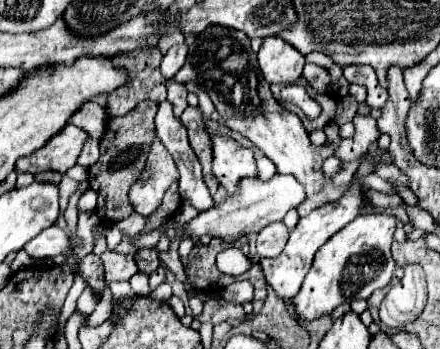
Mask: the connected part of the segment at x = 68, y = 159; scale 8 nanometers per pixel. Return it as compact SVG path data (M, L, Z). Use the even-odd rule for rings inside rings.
M66 124L62 132L58 132L48 144L40 150L36 150L28 158L20 158L16 164L16 174L28 172L36 176L38 172L54 170L60 174L66 174L78 160L80 150L86 140L86 132L74 124Z

